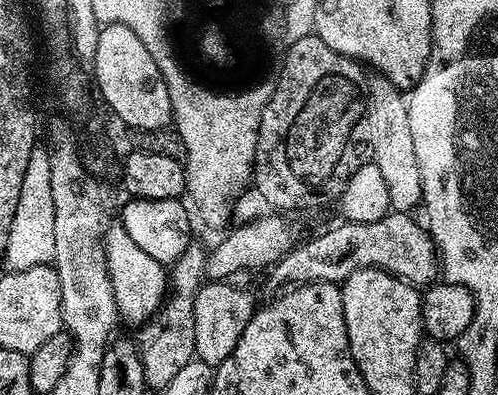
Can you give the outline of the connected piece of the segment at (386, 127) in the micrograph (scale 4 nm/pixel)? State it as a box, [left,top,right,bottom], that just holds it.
[365,74,423,213]

